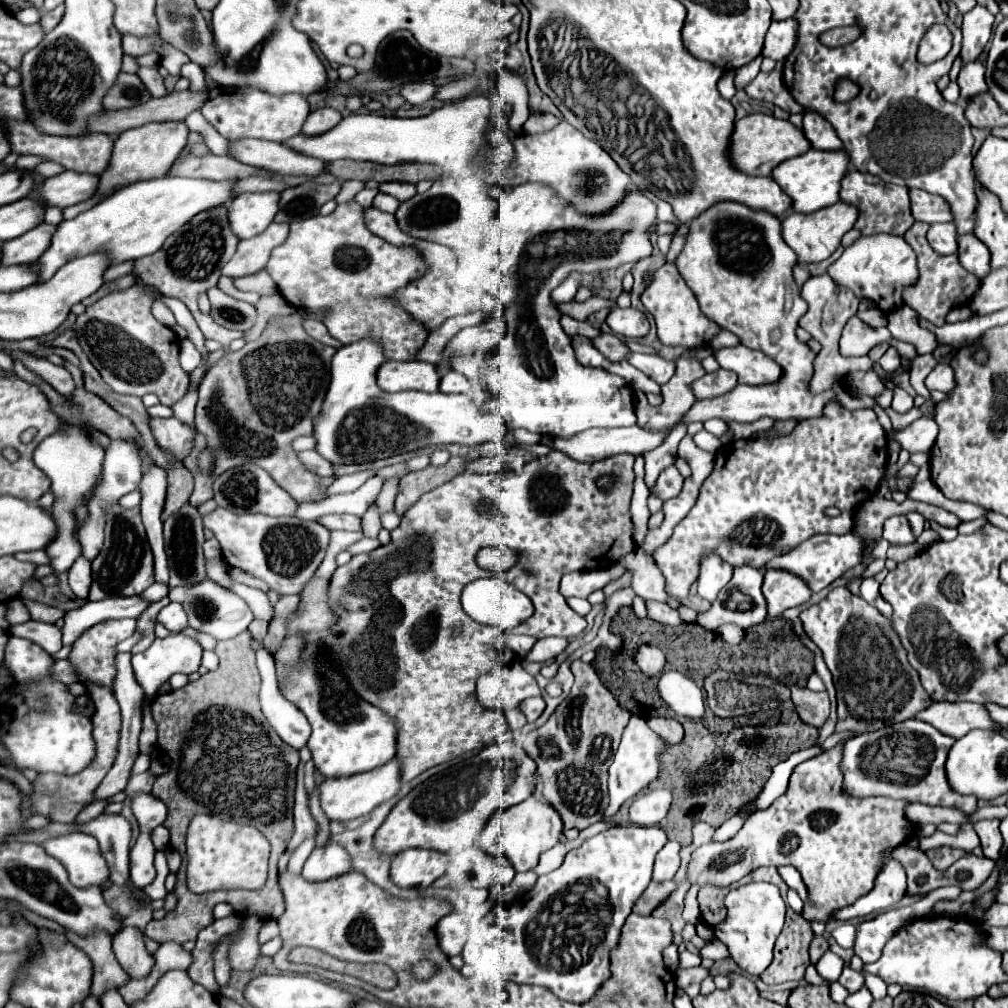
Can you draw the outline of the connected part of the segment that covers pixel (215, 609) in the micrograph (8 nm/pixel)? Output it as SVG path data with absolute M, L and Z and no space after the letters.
M204 578L202 582L194 584L194 586L176 586L176 588L170 588L170 600L172 602L180 602L184 606L184 610L188 614L188 624L194 630L206 632L206 634L214 636L216 640L236 638L254 620L254 614L252 614L250 606L238 594L234 594L228 588L222 588L220 584L216 584L210 578Z

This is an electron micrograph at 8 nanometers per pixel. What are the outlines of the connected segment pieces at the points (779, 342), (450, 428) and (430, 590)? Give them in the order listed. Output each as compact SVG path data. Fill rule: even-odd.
M720 200L690 222L690 232L686 234L684 248L676 258L676 268L686 280L686 284L696 292L702 312L714 322L718 322L720 328L734 332L744 346L762 350L764 354L774 358L782 366L784 376L780 378L780 382L770 386L736 386L736 392L728 392L710 400L696 400L692 408L682 416L684 424L706 422L710 418L720 418L724 422L754 422L760 416L770 416L774 420L786 418L806 420L822 414L824 404L828 400L834 400L832 392L822 394L808 392L814 352L810 352L810 348L802 344L794 332L800 316L806 314L806 302L800 298L800 288L792 278L794 264L796 254L780 238L780 218L778 216L774 218L774 214L768 214L766 210L752 210L750 206L740 202Z
M362 340L336 350L330 368L330 386L322 402L322 410L314 420L314 438L316 452L322 454L328 462L334 464L362 464L378 458L388 458L394 454L442 446L448 442L458 444L480 444L486 440L502 440L506 434L506 424L502 418L482 412L472 406L462 394L444 394L444 392L384 392L376 384L376 370L384 362L382 348L376 340Z
M550 452L548 456L540 456L532 462L528 462L526 466L518 468L518 470L504 470L504 472L498 472L498 474L472 474L472 472L464 472L464 474L458 474L458 478L452 478L450 482L430 490L428 494L424 494L404 516L402 516L402 522L400 526L394 530L392 534L392 542L386 544L386 546L380 546L376 550L372 550L370 554L358 554L358 556L352 556L352 560L340 568L336 568L332 580L330 580L330 586L328 586L328 604L330 604L330 610L332 614L336 616L334 618L334 624L330 628L330 636L324 638L324 646L326 650L332 654L332 660L336 666L340 666L342 674L346 676L346 682L354 688L354 692L374 704L374 706L380 706L384 712L390 712L390 718L394 720L396 728L398 728L398 738L396 738L396 746L398 746L398 762L400 762L400 778L402 782L410 782L412 778L416 778L418 774L422 774L424 770L432 768L432 766L438 766L442 762L448 762L448 760L454 760L466 752L472 752L472 750L480 750L484 746L488 746L496 736L504 734L508 726L504 726L504 714L498 712L498 710L484 710L478 700L474 698L474 690L476 690L476 680L480 674L486 674L488 670L492 670L496 664L502 662L502 648L506 646L504 644L504 634L494 628L494 626L482 626L478 622L474 622L472 618L468 618L468 614L462 610L460 606L460 594L462 594L462 588L472 582L474 578L484 578L484 576L496 576L496 572L492 570L482 570L478 564L476 564L476 554L480 548L490 548L490 546L508 546L516 552L522 554L522 558L512 566L512 574L498 574L500 578L506 578L508 582L520 582L520 590L534 600L534 614L524 622L515 628L515 632L519 631L520 634L530 635L540 640L542 636L549 636L543 638L558 638L558 636L564 636L564 638L576 638L584 632L586 628L586 620L576 614L564 600L564 596L558 592L558 584L560 584L560 578L562 574L566 572L574 572L574 570L600 570L600 568L610 568L614 562L618 562L620 556L624 556L626 552L634 550L634 538L632 538L632 522L630 522L630 498L632 498L632 484L634 484L634 470L632 470L632 464L634 464L634 456L632 454L620 454L620 456L610 456L610 458L604 458L604 460L598 460L598 462L578 462L574 458L570 458L568 454L564 452ZM602 476L612 476L614 484L610 490L600 490L598 488L598 480ZM480 500L490 500L498 506L498 510L494 514L480 514L476 510L476 502ZM390 680L402 680L402 686L392 690L390 696L384 696L388 686L394 684Z

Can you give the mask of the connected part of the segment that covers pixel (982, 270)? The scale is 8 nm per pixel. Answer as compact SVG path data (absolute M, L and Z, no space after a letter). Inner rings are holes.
M974 234L958 238L958 260L978 278L984 278L990 272L990 252L986 250L984 242L974 238Z

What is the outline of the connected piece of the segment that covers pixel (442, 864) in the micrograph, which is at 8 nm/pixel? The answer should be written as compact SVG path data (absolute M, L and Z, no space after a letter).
M404 850L392 858L390 880L400 888L428 888L446 870L446 854L434 850Z

